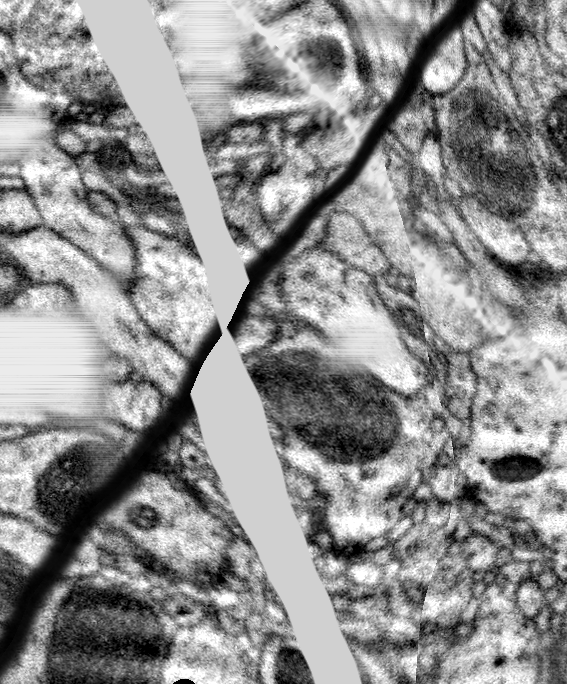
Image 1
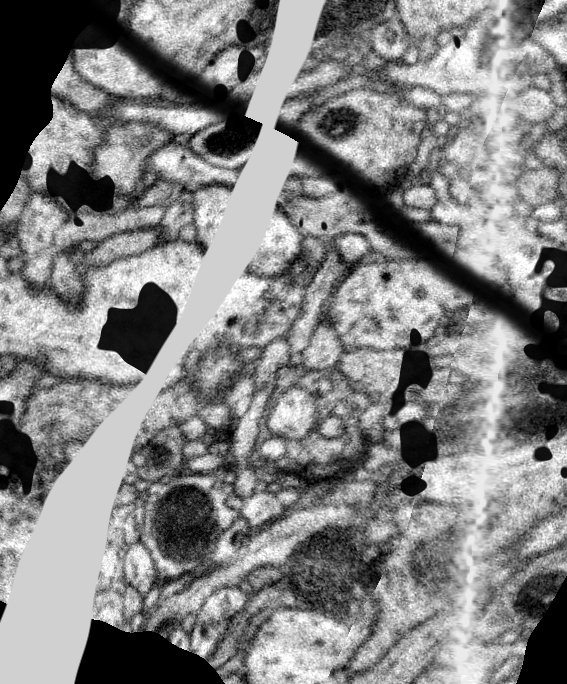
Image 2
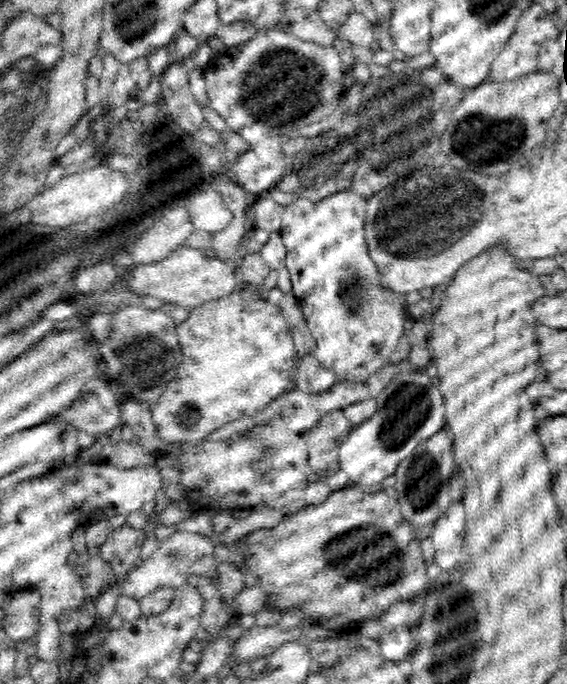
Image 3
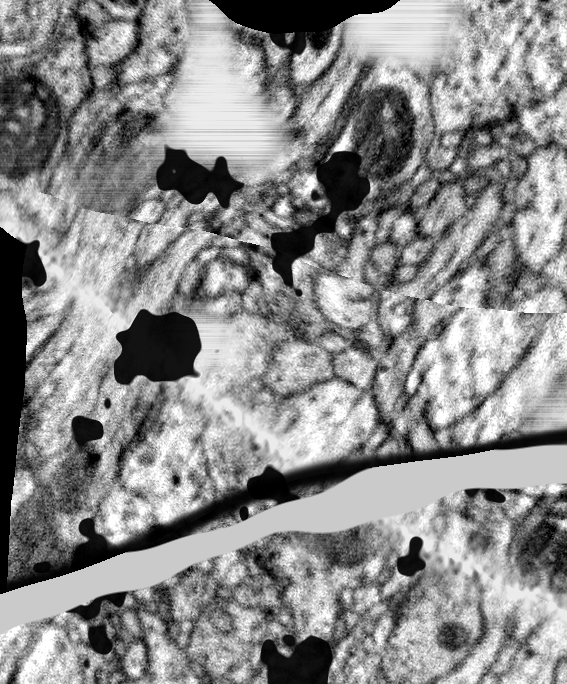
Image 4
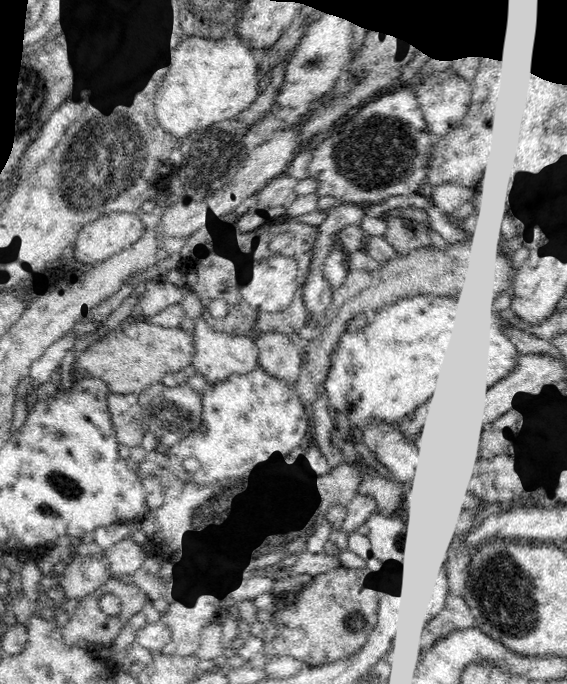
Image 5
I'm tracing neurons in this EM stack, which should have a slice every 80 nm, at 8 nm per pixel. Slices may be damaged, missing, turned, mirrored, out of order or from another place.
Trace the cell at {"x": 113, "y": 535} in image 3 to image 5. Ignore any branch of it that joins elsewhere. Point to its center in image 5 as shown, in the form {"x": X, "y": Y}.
{"x": 126, "y": 558}

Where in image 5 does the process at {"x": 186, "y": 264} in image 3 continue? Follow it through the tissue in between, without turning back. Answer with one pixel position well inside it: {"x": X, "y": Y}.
{"x": 216, "y": 354}

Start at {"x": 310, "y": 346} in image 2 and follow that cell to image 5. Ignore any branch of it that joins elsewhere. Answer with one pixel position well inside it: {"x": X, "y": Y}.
{"x": 278, "y": 355}

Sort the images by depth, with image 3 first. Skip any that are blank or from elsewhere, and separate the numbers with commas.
3, 2, 5, 4, 1

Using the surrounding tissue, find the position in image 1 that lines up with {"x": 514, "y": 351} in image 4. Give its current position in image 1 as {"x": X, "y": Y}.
{"x": 120, "y": 281}

